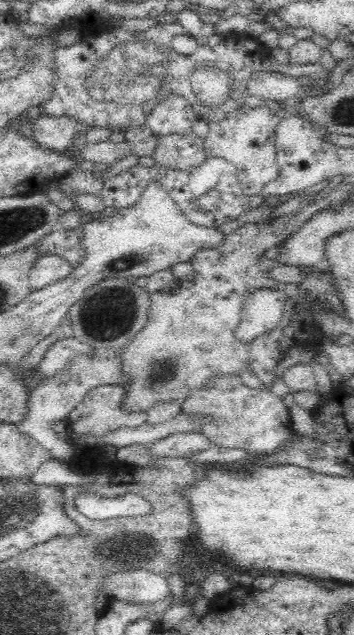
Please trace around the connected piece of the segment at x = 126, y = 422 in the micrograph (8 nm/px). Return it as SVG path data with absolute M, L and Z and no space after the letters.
M101 385L85 393L81 403L66 418L77 436L103 436L117 428L136 427L144 415L122 408L124 390L119 385Z

